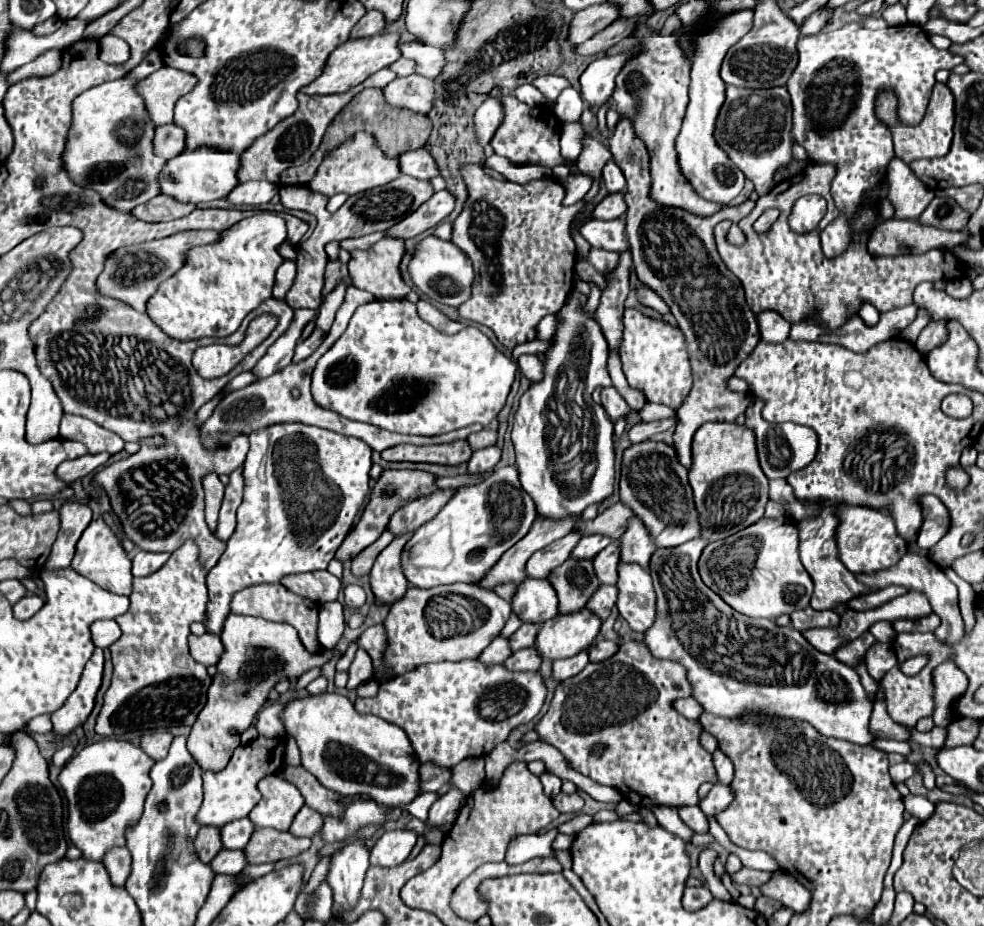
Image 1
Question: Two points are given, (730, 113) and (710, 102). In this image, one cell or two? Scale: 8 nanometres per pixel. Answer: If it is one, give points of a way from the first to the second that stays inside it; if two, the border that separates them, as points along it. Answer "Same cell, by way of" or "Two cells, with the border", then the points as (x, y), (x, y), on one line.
Two cells, with the border (726, 86), (725, 103), (723, 103), (716, 118), (713, 135), (717, 145), (725, 151), (729, 159), (743, 172), (746, 180)

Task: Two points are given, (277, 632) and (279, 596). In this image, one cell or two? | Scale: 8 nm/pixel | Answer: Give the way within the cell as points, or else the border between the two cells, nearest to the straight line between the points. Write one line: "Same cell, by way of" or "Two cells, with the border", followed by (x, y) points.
Two cells, with the border (239, 615), (260, 617), (267, 621), (292, 625), (292, 628), (295, 628), (296, 632), (299, 633), (303, 645), (311, 653)

